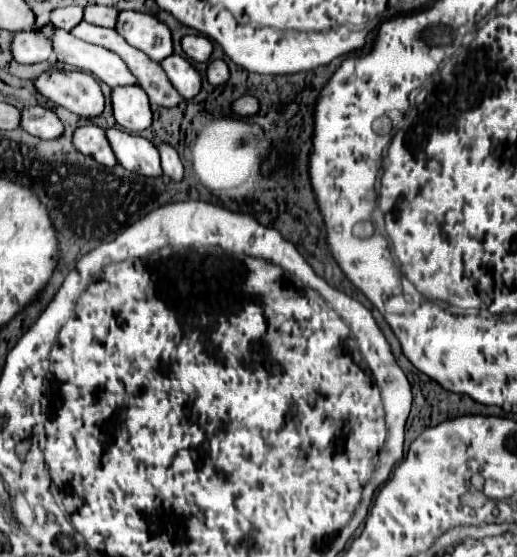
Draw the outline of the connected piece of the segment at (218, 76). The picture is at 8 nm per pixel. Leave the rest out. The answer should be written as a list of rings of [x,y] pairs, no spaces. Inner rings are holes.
[[[213,60],[209,66],[207,66],[207,82],[213,84],[213,86],[219,86],[219,84],[225,84],[229,80],[229,68],[223,60]]]

